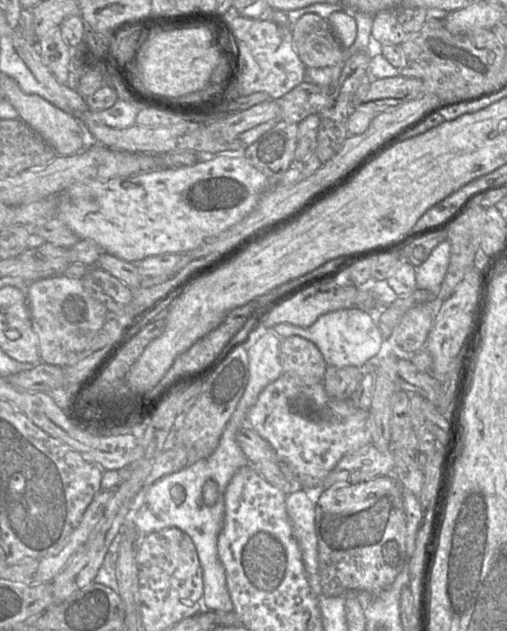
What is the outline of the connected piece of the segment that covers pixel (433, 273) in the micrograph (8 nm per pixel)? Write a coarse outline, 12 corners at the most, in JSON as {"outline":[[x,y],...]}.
{"outline":[[439,243],[415,267],[417,288],[439,291],[450,262],[450,243]]}

